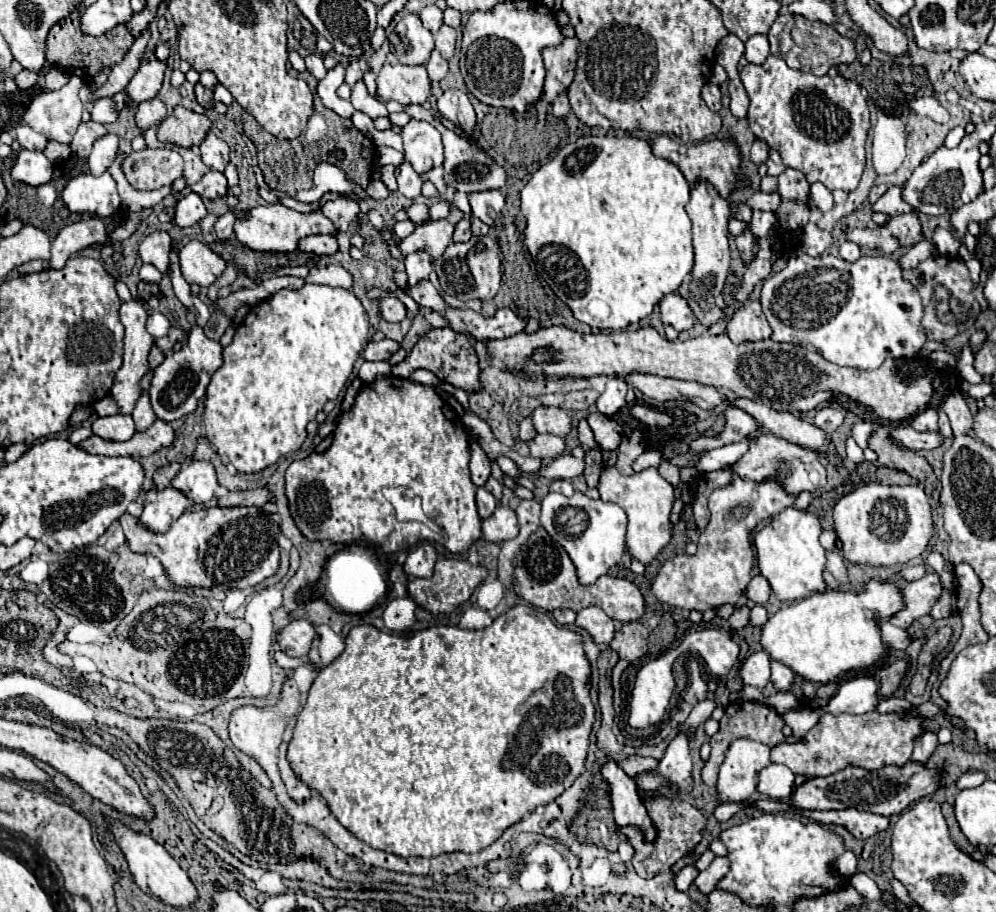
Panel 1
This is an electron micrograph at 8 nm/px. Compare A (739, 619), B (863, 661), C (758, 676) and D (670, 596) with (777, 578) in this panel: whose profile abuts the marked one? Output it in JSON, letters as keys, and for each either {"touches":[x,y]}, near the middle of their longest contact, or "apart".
{"A":"apart","B":{"touches":[806,596]},"C":"apart","D":{"touches":[753,550]}}

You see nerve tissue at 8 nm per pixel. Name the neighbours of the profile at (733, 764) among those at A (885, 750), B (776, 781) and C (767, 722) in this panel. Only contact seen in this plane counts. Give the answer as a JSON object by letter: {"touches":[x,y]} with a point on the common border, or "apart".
{"A":{"touches":[769,755]},"B":{"touches":[759,774]},"C":{"touches":[727,750]}}

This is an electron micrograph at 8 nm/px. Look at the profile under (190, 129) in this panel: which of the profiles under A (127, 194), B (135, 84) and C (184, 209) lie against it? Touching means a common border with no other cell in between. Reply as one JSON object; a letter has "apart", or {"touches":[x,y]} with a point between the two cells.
{"A":"apart","B":"apart","C":"apart"}

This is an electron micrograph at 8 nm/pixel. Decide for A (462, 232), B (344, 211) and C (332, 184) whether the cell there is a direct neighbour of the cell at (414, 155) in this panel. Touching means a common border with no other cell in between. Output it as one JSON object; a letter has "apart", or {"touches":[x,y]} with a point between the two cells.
{"A":"apart","B":"apart","C":"apart"}

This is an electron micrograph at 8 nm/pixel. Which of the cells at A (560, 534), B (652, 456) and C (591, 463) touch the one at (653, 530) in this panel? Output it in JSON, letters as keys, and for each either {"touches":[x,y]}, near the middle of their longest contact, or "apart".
{"A":{"touches":[623,511]},"B":{"touches":[645,468]},"C":{"touches":[599,477]}}

